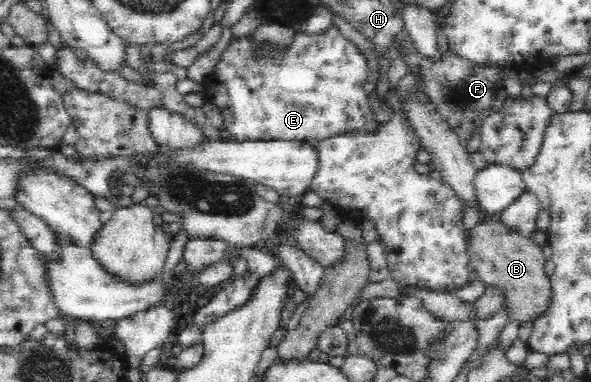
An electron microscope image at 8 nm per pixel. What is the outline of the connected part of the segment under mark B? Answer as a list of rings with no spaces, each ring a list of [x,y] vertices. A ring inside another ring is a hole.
[[[501,222],[479,223],[470,233],[468,257],[470,266],[478,272],[479,280],[486,286],[498,288],[503,295],[502,307],[506,310],[508,321],[533,323],[546,313],[553,298],[552,284],[546,276],[546,259],[542,249],[533,240],[518,236],[512,229],[507,229]]]

